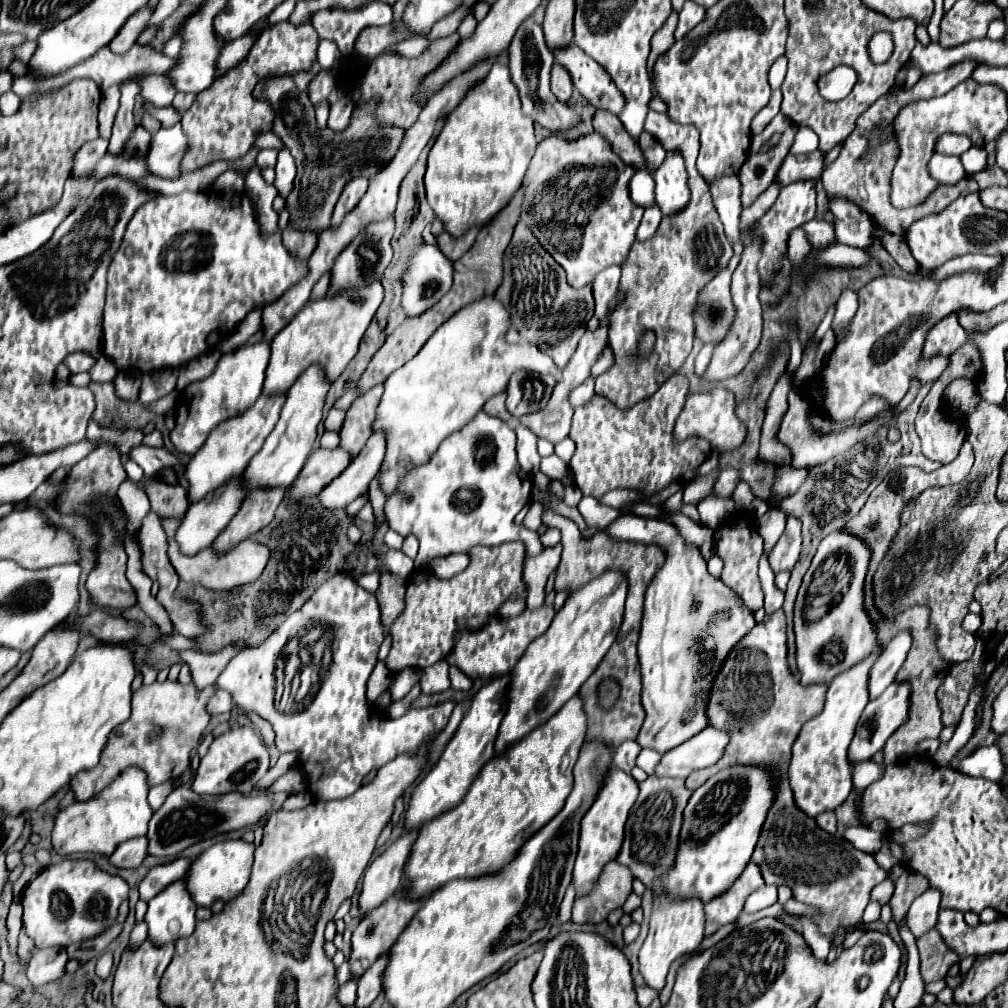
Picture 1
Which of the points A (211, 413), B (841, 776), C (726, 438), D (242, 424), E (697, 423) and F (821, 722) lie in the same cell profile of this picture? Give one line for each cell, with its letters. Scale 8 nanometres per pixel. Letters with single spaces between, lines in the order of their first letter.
A
B F
C E
D

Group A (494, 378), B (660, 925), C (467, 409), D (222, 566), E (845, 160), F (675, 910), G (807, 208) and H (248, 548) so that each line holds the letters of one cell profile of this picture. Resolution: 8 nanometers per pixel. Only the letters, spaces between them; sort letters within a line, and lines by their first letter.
A C
B F
D H
E
G

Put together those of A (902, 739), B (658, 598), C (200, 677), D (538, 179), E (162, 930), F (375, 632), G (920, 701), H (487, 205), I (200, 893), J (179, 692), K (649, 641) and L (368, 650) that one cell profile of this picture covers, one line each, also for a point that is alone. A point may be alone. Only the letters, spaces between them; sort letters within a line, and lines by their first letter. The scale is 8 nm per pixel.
A G
B K
C
D
E
F L
H
I
J

